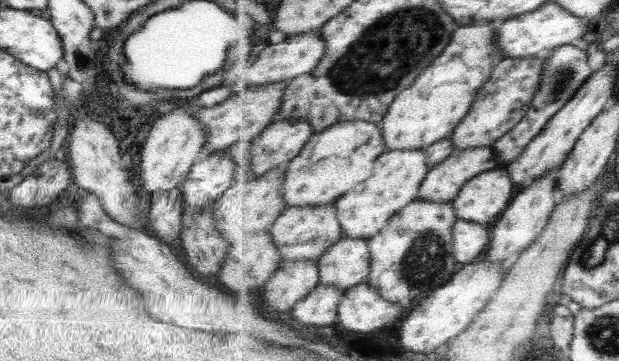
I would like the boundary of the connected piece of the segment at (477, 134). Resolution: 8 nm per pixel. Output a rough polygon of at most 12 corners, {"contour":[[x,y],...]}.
{"contour":[[506,58],[451,136],[496,146],[531,110],[546,59]]}

